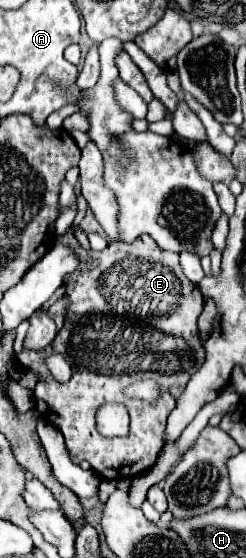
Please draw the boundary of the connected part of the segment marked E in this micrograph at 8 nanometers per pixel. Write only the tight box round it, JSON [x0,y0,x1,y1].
[17,230,205,480]

